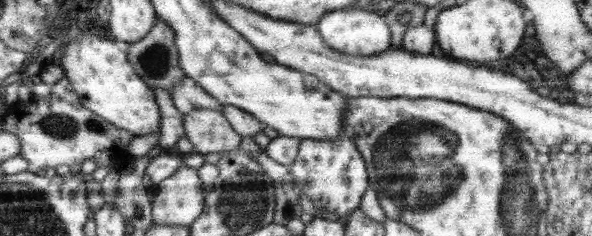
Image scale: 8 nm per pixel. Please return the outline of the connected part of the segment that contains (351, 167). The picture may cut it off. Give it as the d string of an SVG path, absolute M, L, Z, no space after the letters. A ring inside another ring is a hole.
M343 134L334 140L301 139L298 154L288 168L299 192L308 196L316 209L326 209L340 217L359 208L369 186L366 164L359 147Z

